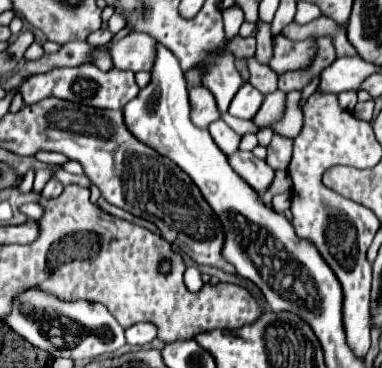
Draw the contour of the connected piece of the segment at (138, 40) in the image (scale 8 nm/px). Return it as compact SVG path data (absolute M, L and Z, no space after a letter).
M129 33L111 47L115 67L131 71L151 71L157 57L157 39L147 33Z

